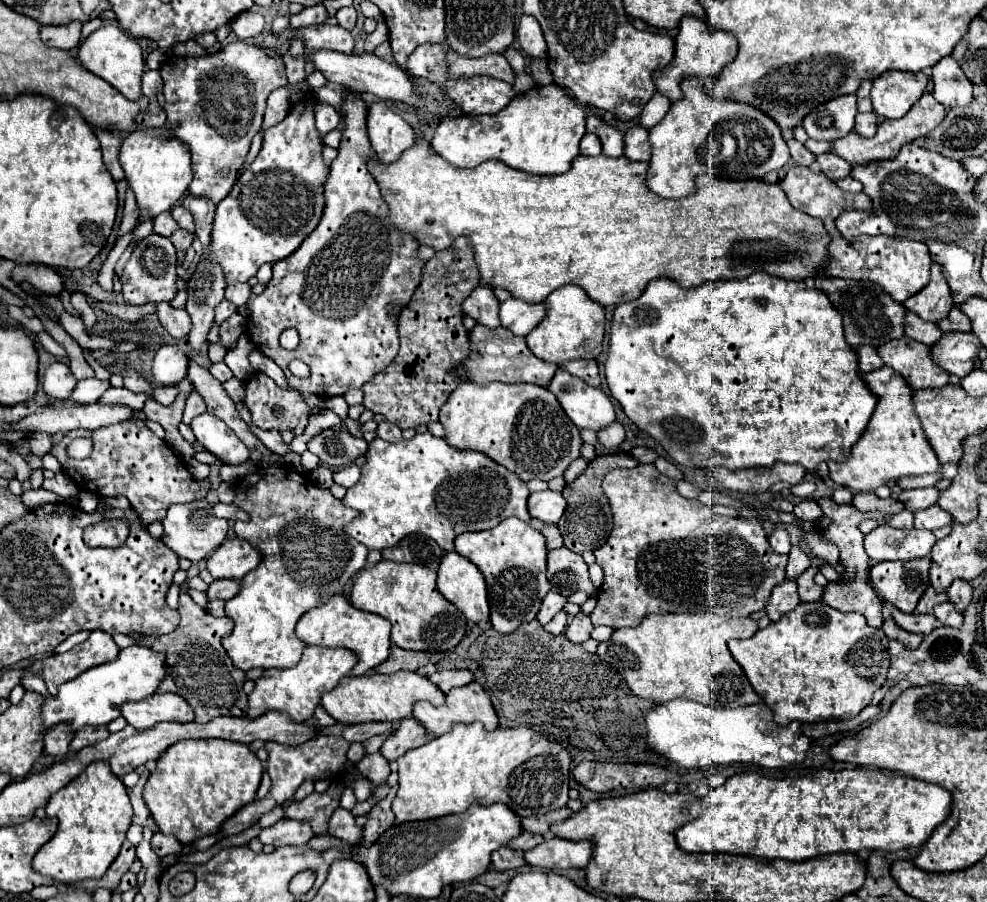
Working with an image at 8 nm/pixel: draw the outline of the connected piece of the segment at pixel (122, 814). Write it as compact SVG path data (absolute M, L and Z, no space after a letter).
M94 761L80 777L50 797L46 815L58 817L58 831L48 845L36 853L32 867L58 883L76 883L84 879L100 879L118 857L130 827L132 805L124 783L120 777L112 775L108 763Z

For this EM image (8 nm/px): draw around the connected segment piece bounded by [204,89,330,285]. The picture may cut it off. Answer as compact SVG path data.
M314 91L292 103L286 119L264 131L262 149L242 171L228 197L216 209L212 243L204 257L218 257L226 283L246 283L262 263L276 263L292 255L316 229L324 211L324 183L328 167L322 159L324 143L314 125Z

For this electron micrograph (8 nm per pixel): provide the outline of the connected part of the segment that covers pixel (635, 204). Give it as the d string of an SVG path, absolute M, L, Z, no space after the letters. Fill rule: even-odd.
M418 139L414 147L410 147L408 151L404 151L404 155L392 163L392 165L384 165L384 163L374 163L368 159L368 169L370 173L376 177L382 195L386 199L386 203L390 205L390 219L392 223L400 229L406 231L410 235L414 235L418 239L420 245L430 245L436 251L448 249L452 245L452 241L460 235L466 235L472 241L472 249L474 249L474 257L476 257L476 265L480 269L480 281L484 285L490 287L502 287L506 291L510 291L514 297L524 299L528 303L540 303L544 301L552 291L560 289L562 285L578 285L582 287L588 297L596 303L600 303L602 307L608 305L620 305L620 303L628 303L632 299L638 299L642 295L642 291L646 289L646 285L652 279L658 277L670 277L674 281L680 283L680 287L690 289L690 287L698 287L706 281L718 281L718 279L744 279L752 273L768 273L774 277L782 277L782 279L808 279L808 277L816 277L820 269L824 269L828 265L828 243L832 239L828 239L828 231L824 231L824 225L820 219L810 217L798 209L792 209L784 189L780 187L780 183L766 183L764 179L746 179L746 181L738 181L738 179L720 179L716 175L698 175L696 177L696 193L682 197L682 199L662 199L656 193L652 193L646 185L646 171L648 171L648 163L644 161L630 161L628 157L618 157L618 159L610 159L606 155L598 155L598 157L584 157L578 155L574 159L574 165L570 171L562 173L562 175L550 175L550 177L542 177L542 175L528 175L524 171L506 167L502 161L484 161L478 167L472 169L458 169L452 167L448 161L444 161L440 155L432 153L432 147L428 141Z

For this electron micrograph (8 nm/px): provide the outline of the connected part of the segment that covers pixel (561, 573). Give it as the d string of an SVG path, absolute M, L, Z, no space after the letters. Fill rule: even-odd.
M566 547L548 551L548 581L552 583L552 591L566 597L576 591L586 591L590 597L596 595L596 589L588 577L588 565L584 563L582 555Z

